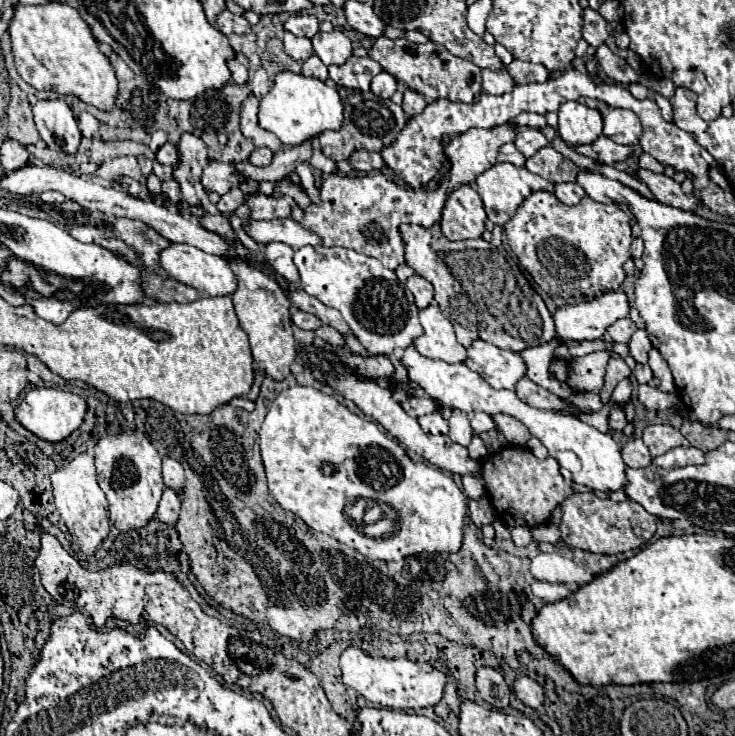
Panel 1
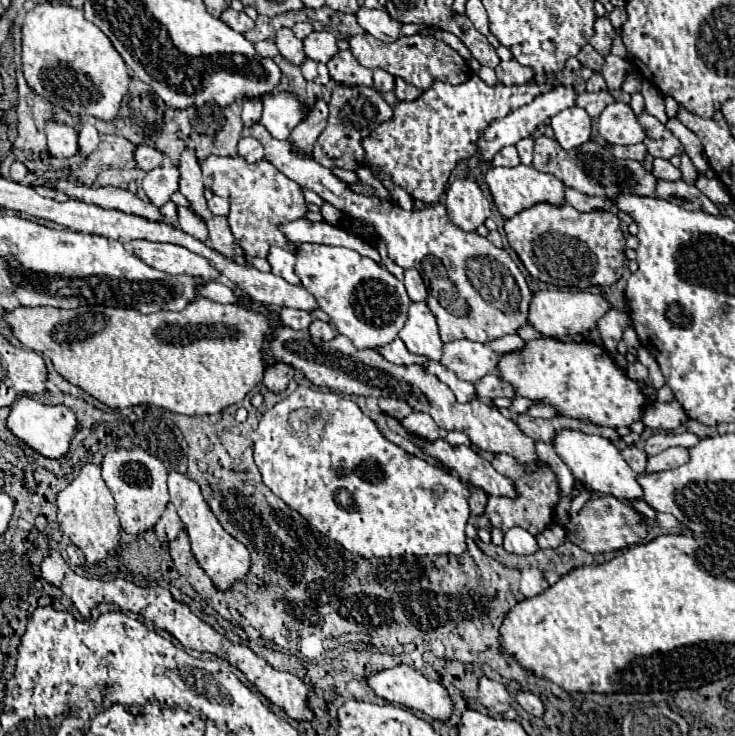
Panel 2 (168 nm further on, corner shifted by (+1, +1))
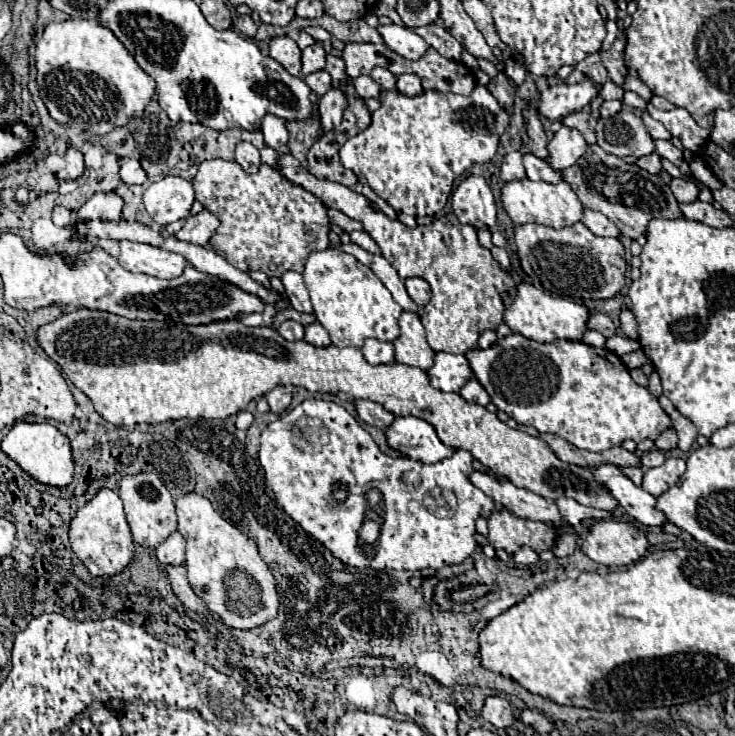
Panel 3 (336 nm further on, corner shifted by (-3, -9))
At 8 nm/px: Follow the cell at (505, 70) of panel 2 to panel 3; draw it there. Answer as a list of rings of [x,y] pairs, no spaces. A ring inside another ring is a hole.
[[[499,72],[495,78],[489,80],[487,90],[491,90],[491,94],[497,98],[497,102],[499,102],[503,108],[511,108],[511,106],[513,106],[515,86],[511,84],[511,80],[509,80],[503,72]]]

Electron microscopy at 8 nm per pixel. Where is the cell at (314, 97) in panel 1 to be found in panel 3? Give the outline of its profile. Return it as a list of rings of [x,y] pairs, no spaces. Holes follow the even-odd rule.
[[[267,114],[263,118],[261,132],[263,132],[265,146],[275,148],[275,150],[281,150],[287,144],[287,140],[289,140],[289,132],[285,128],[285,120],[283,118],[277,118],[273,114]]]

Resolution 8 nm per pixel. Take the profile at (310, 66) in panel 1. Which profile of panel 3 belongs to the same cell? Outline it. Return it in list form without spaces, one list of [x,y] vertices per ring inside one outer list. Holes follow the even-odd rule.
[[[319,70],[319,72],[305,76],[305,82],[317,96],[323,96],[327,90],[331,90],[331,76],[325,70]]]

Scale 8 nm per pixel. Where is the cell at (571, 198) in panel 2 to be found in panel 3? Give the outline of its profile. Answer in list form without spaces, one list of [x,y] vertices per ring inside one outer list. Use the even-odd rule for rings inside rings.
[[[585,210],[583,224],[585,224],[593,234],[597,234],[597,236],[613,236],[613,238],[619,236],[619,228],[617,228],[607,216],[603,216],[601,212]]]

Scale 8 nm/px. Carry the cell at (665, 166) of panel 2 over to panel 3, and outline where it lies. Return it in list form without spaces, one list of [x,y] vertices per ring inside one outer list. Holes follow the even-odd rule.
[[[673,178],[669,182],[675,198],[679,202],[695,202],[699,196],[699,186],[693,180],[685,180],[685,178]]]

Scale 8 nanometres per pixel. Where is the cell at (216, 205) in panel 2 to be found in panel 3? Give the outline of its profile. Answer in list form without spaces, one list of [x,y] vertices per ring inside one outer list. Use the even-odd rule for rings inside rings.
[[[203,210],[199,212],[197,216],[189,216],[185,226],[175,232],[173,236],[177,240],[183,240],[183,242],[191,242],[191,244],[197,244],[197,246],[209,246],[209,238],[211,234],[215,232],[215,228],[219,226],[219,220],[215,214]]]

